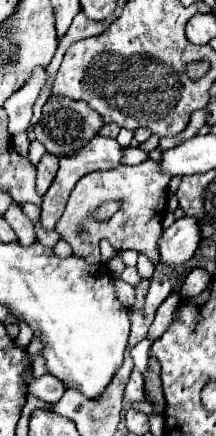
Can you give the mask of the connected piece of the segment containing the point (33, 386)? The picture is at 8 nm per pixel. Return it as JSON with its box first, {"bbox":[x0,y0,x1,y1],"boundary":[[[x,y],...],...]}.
{"bbox":[27,372,65,404],"boundary":[[[29,372],[27,374],[27,392],[29,394],[35,394],[37,398],[53,404],[53,402],[59,402],[61,396],[65,394],[65,384],[59,382],[57,378],[53,378],[51,374],[45,374],[41,378],[33,378],[33,374]]]}

